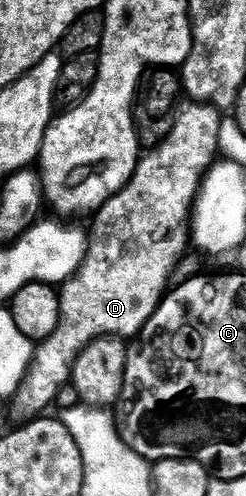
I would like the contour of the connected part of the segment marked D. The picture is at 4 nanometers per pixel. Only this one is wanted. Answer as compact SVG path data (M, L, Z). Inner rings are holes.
M200 101L189 102L177 114L174 129L164 138L163 143L153 146L149 150L152 152L149 155L147 152L139 160L132 178L118 194L108 200L108 219L97 225L96 239L94 235L83 266L63 284L60 291L58 329L54 329L54 333L50 333L50 337L46 337L35 348L32 364L29 365L22 383L23 394L28 394L30 402L51 408L61 389L69 386L76 358L93 340L101 335L135 337L150 321L169 290L168 278L171 277L172 270L179 265L186 245L189 246L190 220L194 214L196 196L200 194L200 184L203 183L204 176L212 170L218 159L221 122L222 117L202 113Z

